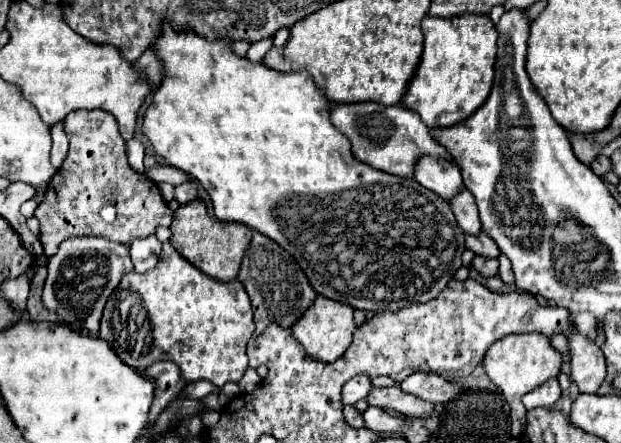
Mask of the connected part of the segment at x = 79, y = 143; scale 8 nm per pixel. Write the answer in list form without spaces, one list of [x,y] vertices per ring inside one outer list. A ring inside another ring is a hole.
[[[73,111],[63,123],[69,137],[69,153],[35,209],[35,217],[41,223],[39,241],[47,257],[53,257],[59,243],[69,237],[105,237],[129,245],[135,239],[153,235],[159,225],[171,225],[173,211],[163,201],[157,185],[127,165],[125,141],[111,113]],[[105,205],[117,209],[113,223],[105,223],[99,215]]]

